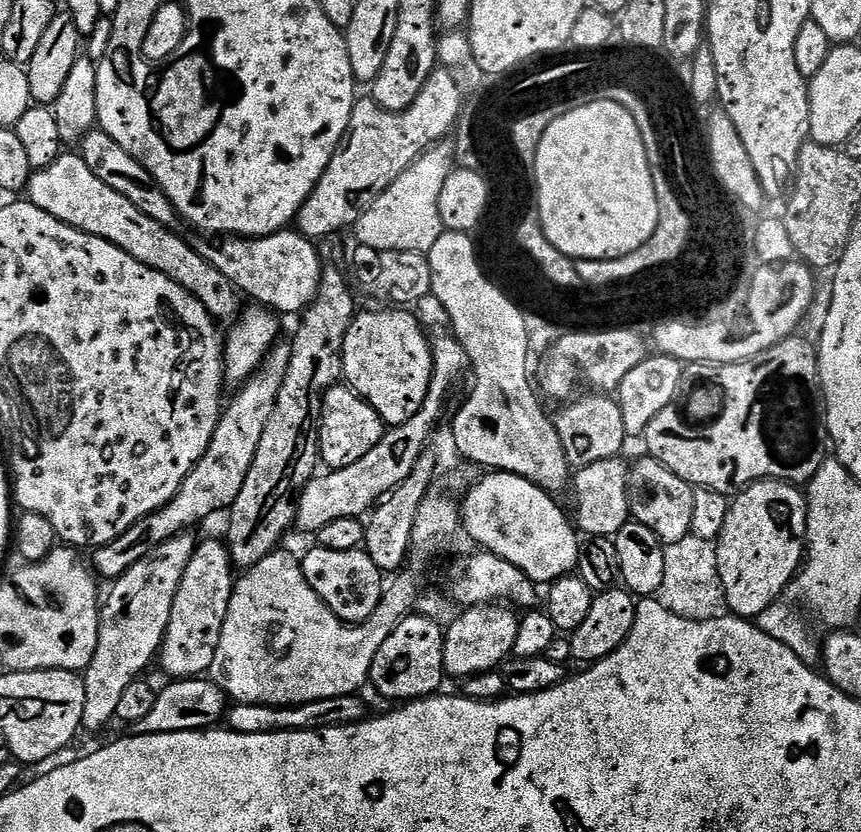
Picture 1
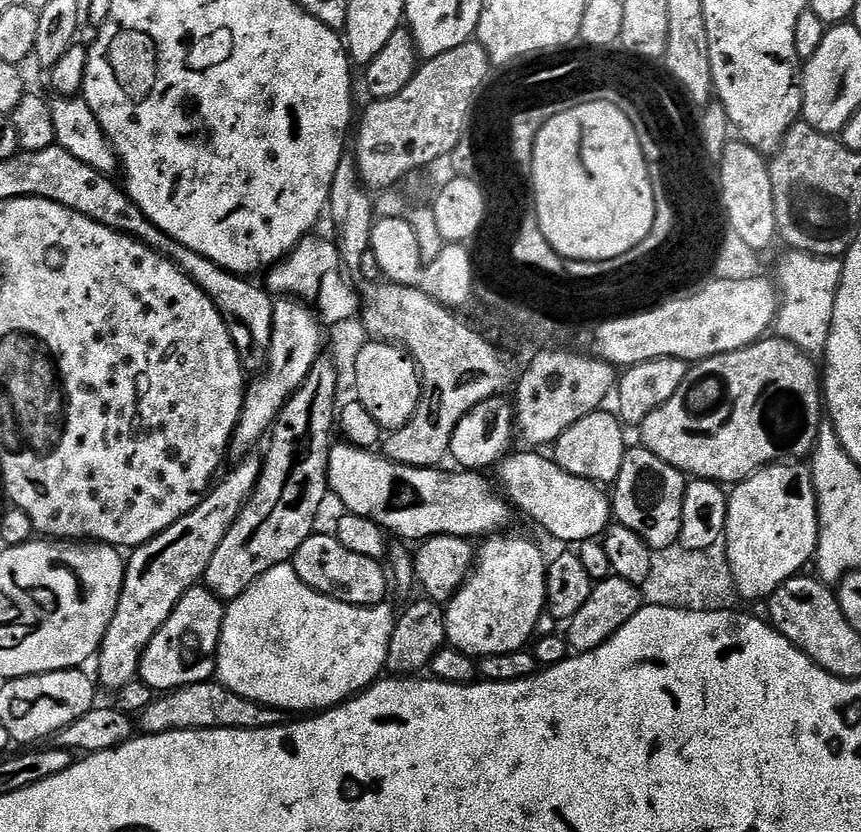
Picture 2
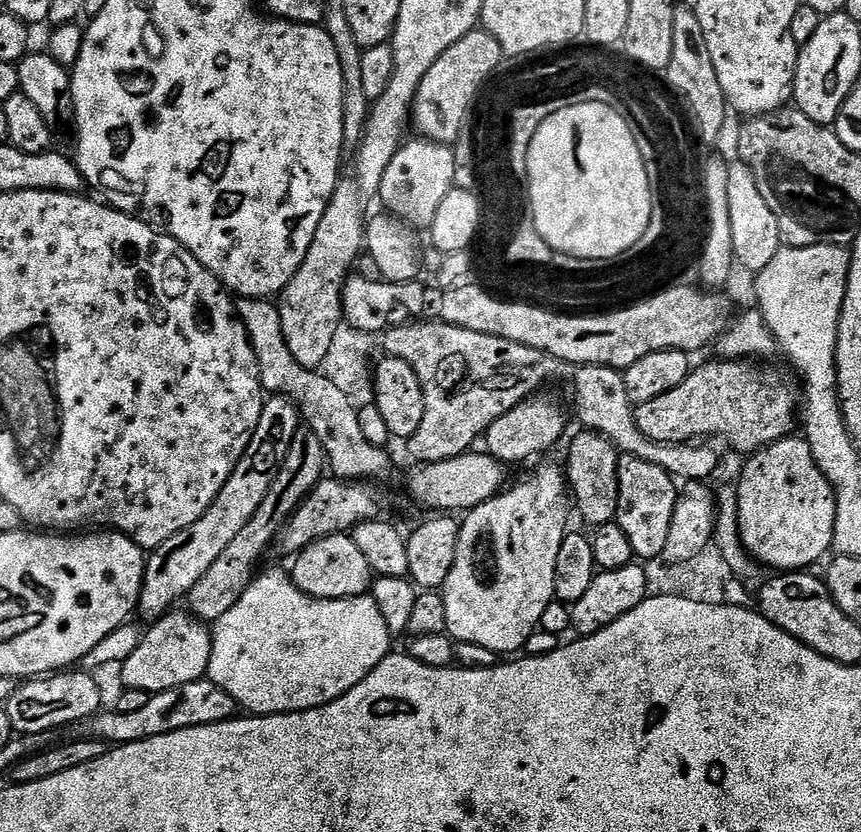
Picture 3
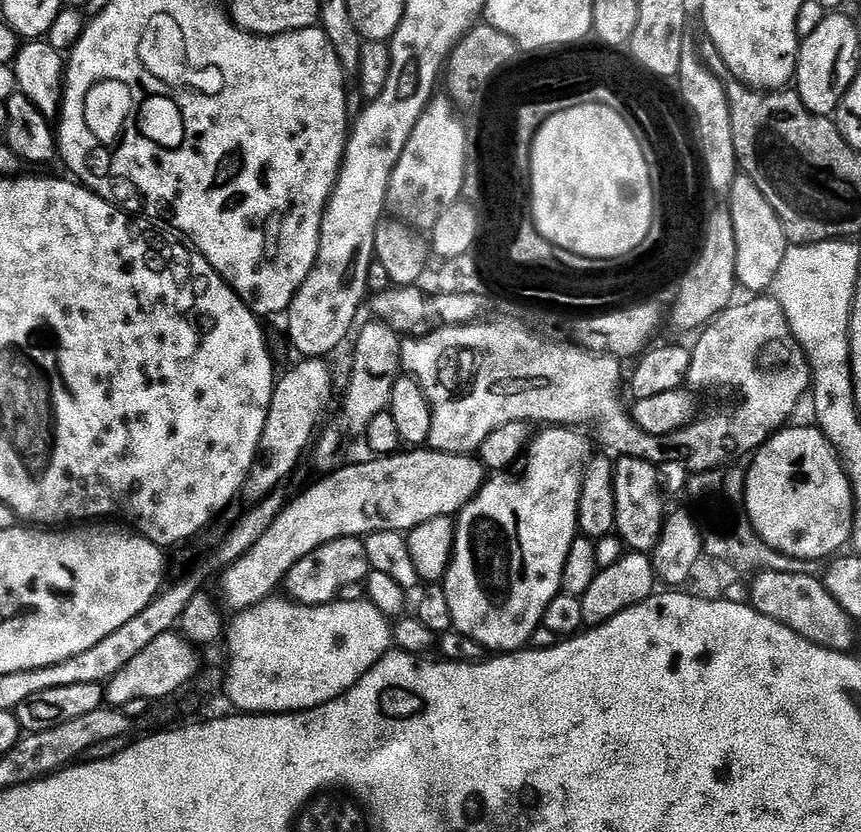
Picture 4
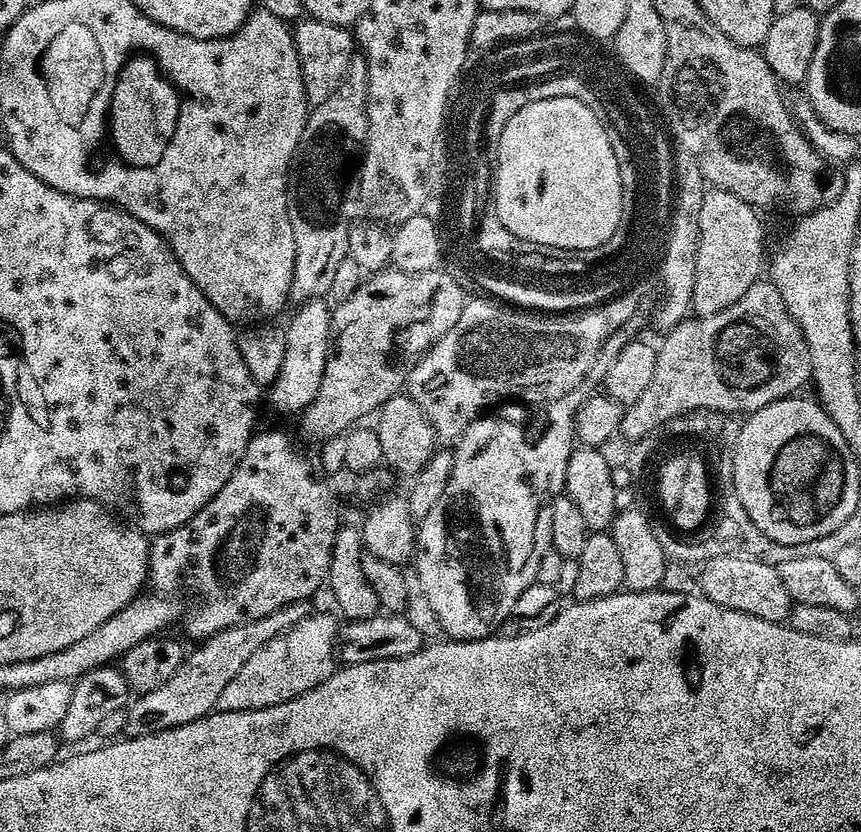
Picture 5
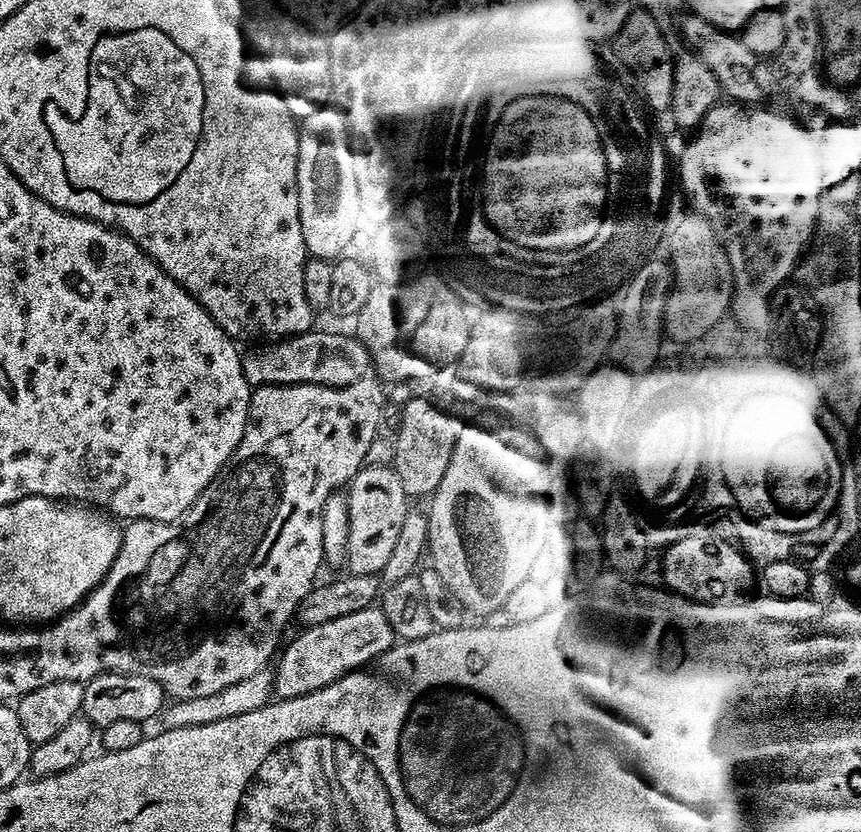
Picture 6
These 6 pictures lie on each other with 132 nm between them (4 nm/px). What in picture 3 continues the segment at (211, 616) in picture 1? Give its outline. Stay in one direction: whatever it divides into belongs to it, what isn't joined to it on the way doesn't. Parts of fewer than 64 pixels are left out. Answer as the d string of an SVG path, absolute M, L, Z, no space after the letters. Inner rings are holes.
M172 610L159 617L149 632L140 637L140 644L119 665L121 685L148 693L168 692L195 680L205 679L212 653L212 634L205 621L197 620L187 611Z

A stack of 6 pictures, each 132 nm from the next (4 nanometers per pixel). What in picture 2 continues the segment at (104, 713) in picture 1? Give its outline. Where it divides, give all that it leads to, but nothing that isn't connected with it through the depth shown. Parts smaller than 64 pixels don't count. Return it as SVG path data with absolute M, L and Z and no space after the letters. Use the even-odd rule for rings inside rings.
M259 455L243 457L237 463L240 465L224 481L221 479L201 499L199 506L190 510L190 514L178 518L174 526L140 545L127 557L122 594L98 653L101 685L104 683L109 690L115 690L137 679L146 646L154 634L158 634L166 618L170 618L181 598L203 581L210 558L214 558L214 550L218 550L222 538L226 538L226 530L234 526L242 506L258 482L261 463Z

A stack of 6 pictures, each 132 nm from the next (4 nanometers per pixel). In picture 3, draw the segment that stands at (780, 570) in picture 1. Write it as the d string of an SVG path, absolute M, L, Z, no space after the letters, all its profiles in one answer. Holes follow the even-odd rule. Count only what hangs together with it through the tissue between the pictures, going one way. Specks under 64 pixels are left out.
M795 435L785 436L782 440L774 440L772 443L765 445L755 454L747 457L748 465L744 468L744 473L740 476L740 484L735 485L736 505L740 515L740 537L744 543L744 548L761 564L769 564L772 570L808 570L813 566L815 560L820 560L827 554L828 548L833 547L832 535L834 534L834 522L836 521L836 493L833 491L832 483L822 474L822 470L816 464L816 459L807 440L797 438Z

